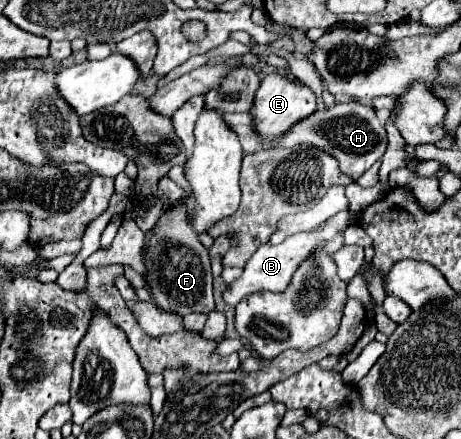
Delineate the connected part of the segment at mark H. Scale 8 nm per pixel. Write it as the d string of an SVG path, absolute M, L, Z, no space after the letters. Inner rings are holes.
M357 99L349 101L337 101L333 107L315 111L309 117L297 121L289 133L283 137L275 139L275 149L281 147L293 147L293 145L317 145L331 157L339 161L339 169L353 177L359 179L375 161L379 161L387 149L387 131L383 123L377 119L375 109L371 105L363 105Z

